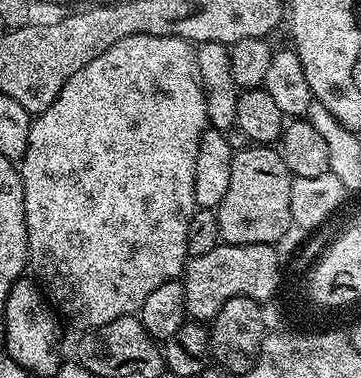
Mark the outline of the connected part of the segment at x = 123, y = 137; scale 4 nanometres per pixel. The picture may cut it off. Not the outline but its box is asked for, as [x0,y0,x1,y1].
[20,35,208,331]

